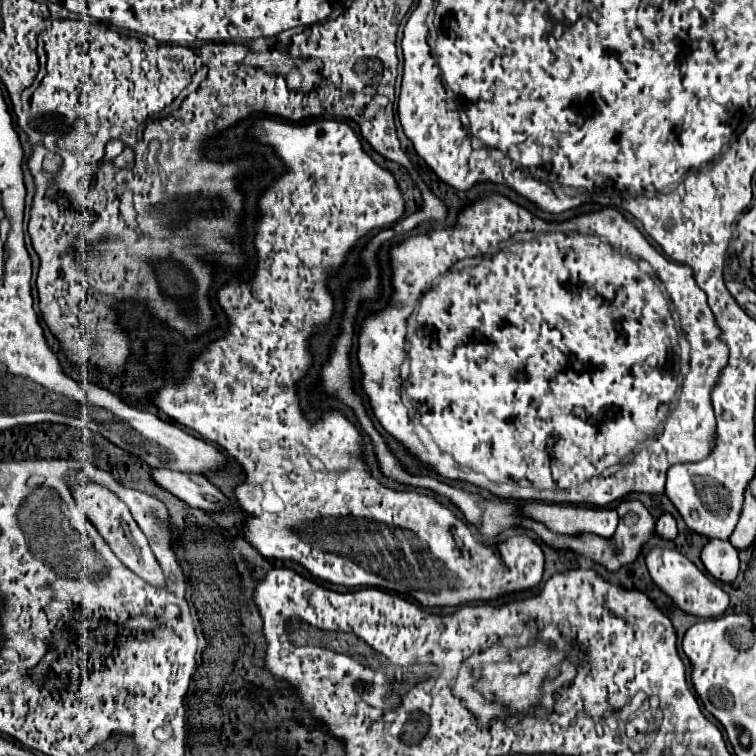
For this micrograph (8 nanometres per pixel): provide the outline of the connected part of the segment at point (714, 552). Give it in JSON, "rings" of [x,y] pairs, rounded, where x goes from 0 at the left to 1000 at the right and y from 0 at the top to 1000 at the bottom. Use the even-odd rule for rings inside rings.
{"rings":[[[938,714],[927,728],[927,743],[954,770],[970,770],[978,757],[975,725],[964,714]]]}

